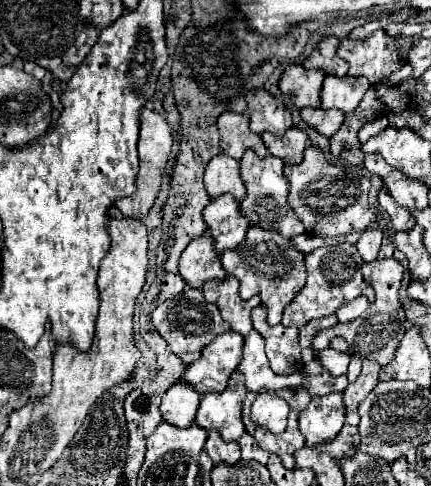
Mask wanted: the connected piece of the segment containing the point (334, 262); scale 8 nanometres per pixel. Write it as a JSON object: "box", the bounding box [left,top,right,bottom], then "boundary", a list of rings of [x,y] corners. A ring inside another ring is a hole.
{"box":[281,243,375,327],"boundary":[[[341,243],[341,245],[333,245],[333,247],[319,247],[311,255],[305,257],[305,265],[307,265],[307,283],[301,289],[301,293],[285,309],[283,321],[281,321],[283,325],[303,327],[311,319],[319,319],[319,317],[335,313],[345,301],[355,299],[359,295],[371,297],[369,301],[373,301],[375,291],[373,291],[373,287],[369,287],[363,281],[363,275],[361,275],[363,259],[355,245]]]}

